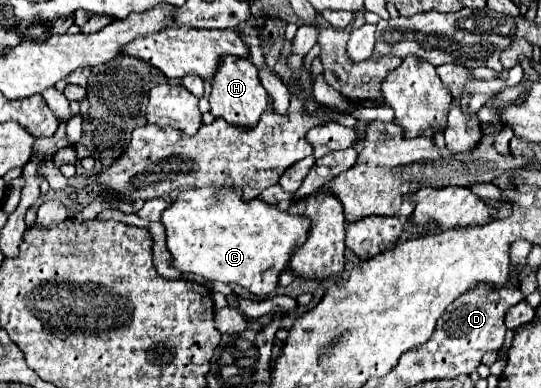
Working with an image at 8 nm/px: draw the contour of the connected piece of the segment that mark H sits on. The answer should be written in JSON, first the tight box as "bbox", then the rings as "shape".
{"bbox":[210,56,270,128],"shape":[[[224,56],[220,70],[212,78],[212,94],[210,94],[210,114],[214,118],[224,118],[232,126],[240,128],[254,128],[262,116],[270,108],[270,98],[260,84],[258,68],[248,58],[236,58],[236,56]]]}

